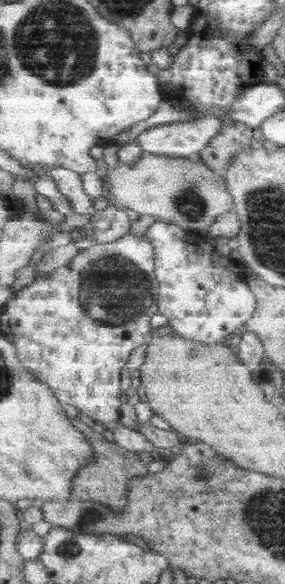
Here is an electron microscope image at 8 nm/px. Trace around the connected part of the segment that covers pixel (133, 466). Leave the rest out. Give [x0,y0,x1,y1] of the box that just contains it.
[71,417,148,513]

